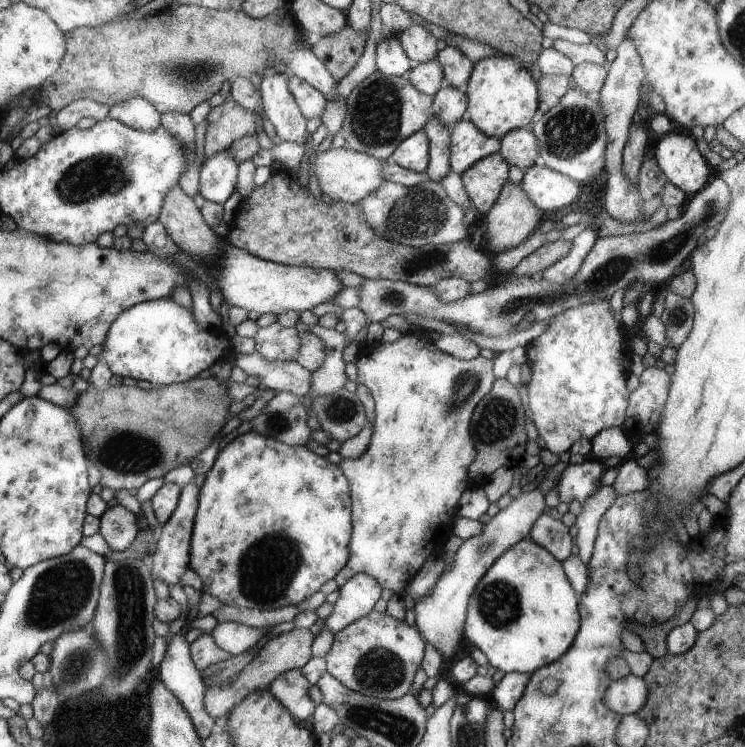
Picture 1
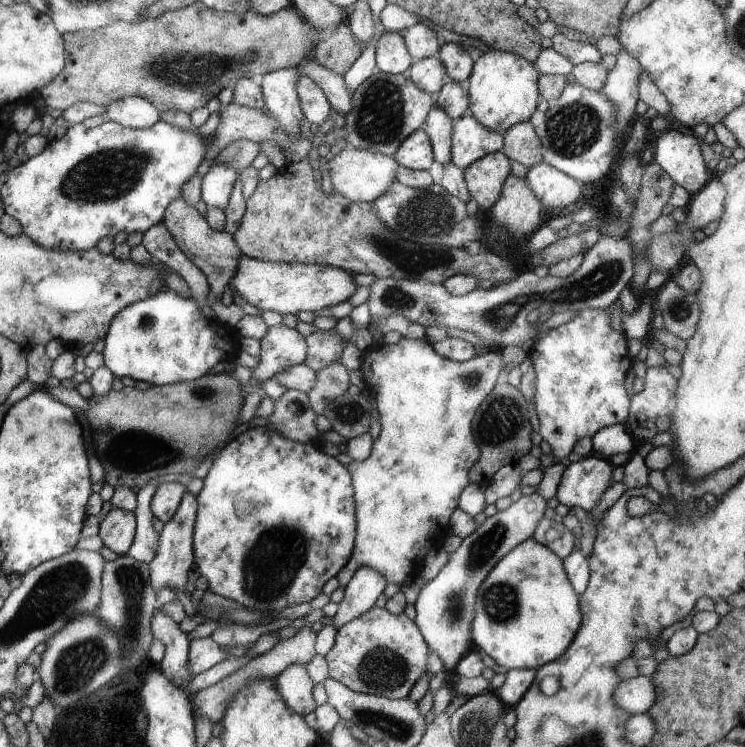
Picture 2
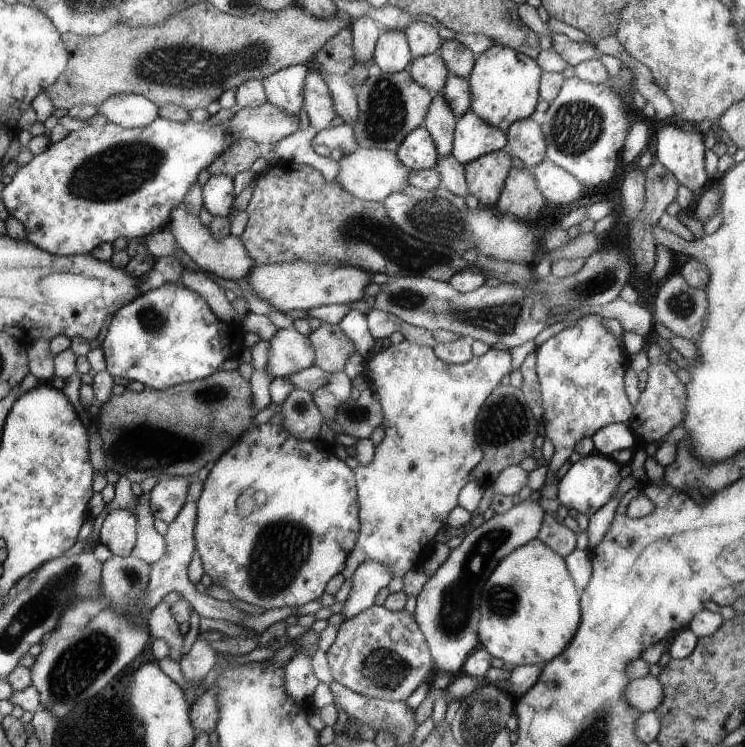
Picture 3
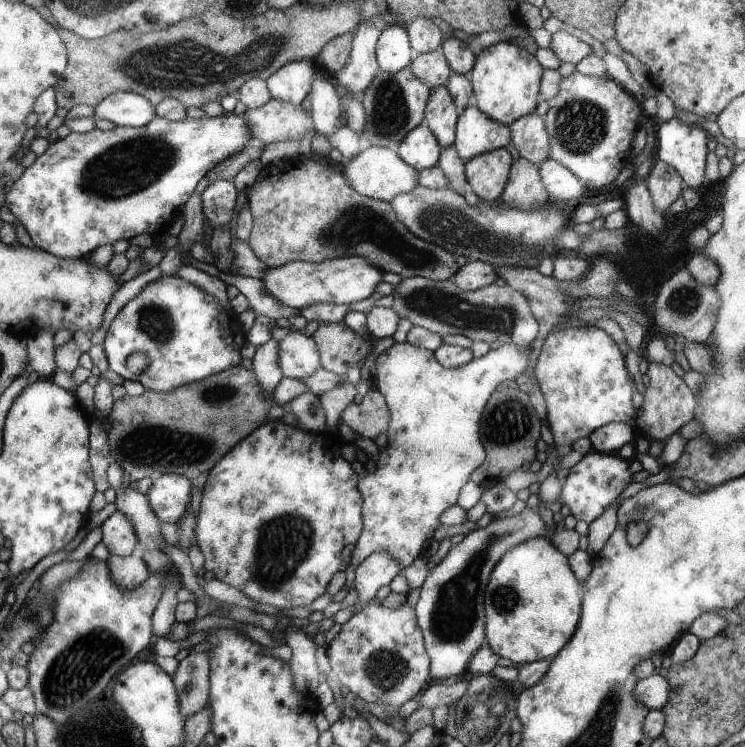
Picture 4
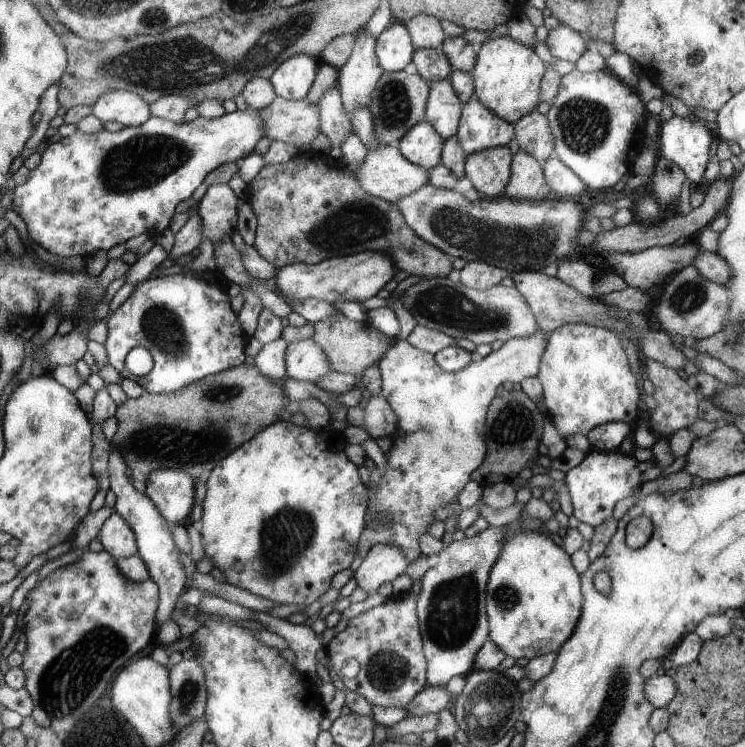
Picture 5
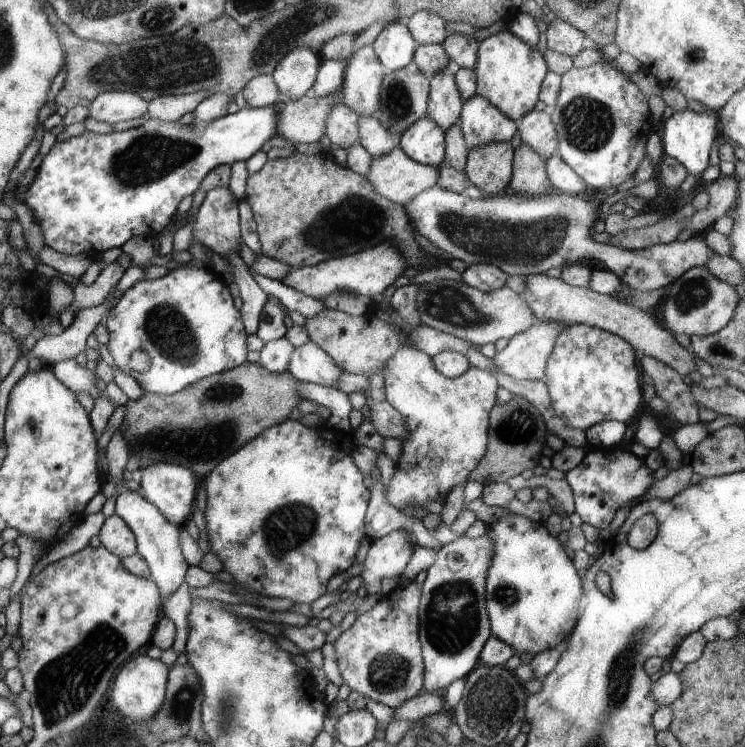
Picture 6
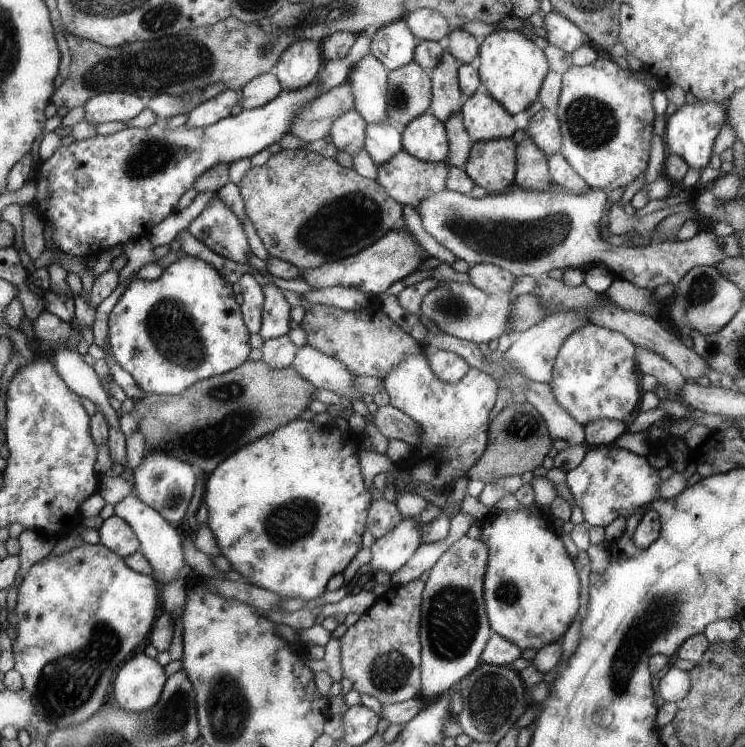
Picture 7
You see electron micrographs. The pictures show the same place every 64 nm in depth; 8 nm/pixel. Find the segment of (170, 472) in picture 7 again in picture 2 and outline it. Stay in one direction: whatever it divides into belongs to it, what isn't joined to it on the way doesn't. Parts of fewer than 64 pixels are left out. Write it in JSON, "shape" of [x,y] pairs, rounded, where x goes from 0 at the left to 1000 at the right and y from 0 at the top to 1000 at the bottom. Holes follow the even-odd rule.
{"shape":[[[242,645],[215,647],[203,669],[205,691],[219,700],[231,697],[248,661],[250,653]]]}

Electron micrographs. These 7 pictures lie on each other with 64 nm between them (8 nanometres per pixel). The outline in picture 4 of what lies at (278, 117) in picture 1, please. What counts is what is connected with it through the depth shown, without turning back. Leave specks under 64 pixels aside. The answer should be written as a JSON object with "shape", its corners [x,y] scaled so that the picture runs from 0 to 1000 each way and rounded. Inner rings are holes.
{"shape":[[[400,80],[373,92],[365,103],[357,106],[365,133],[389,137],[392,142],[404,142],[416,126],[423,96],[419,83]]]}

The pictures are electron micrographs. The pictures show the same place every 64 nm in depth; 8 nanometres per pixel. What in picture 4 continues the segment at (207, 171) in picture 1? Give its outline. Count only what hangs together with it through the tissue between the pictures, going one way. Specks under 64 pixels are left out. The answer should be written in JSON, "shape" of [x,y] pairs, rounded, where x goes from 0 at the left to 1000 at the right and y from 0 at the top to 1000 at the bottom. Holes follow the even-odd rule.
{"shape":[[[290,241],[271,257],[271,286],[285,305],[309,300],[319,258],[314,244]]]}

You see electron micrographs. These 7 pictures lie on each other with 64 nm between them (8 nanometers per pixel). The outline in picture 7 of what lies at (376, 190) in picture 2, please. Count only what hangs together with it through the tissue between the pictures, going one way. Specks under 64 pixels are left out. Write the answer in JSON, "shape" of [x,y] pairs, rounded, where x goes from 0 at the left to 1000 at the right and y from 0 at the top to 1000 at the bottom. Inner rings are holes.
{"shape":[[[540,199],[534,202],[532,209],[526,209],[518,220],[506,222],[505,242],[518,254],[518,260],[523,260],[523,265],[529,265],[542,278],[548,276],[560,280],[566,265],[599,253],[599,241],[604,236],[604,225],[607,222],[600,216],[569,217]]]}

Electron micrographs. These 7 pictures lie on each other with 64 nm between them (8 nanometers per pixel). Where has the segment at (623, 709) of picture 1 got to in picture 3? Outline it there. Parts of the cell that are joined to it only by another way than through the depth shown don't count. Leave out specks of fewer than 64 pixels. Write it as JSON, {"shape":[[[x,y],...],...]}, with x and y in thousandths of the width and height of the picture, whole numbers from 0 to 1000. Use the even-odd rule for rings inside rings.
{"shape":[[[870,904],[864,908],[847,909],[840,918],[840,940],[859,953],[879,952],[891,937],[891,921],[882,905]]]}

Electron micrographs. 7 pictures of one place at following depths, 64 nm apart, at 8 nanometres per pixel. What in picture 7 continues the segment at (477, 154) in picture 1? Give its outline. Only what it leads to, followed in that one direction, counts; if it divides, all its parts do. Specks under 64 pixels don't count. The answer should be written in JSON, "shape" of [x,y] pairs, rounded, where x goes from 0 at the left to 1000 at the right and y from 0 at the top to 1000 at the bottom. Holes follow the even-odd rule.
{"shape":[[[647,118],[627,130],[619,153],[634,191],[687,185],[695,174],[689,154]]]}

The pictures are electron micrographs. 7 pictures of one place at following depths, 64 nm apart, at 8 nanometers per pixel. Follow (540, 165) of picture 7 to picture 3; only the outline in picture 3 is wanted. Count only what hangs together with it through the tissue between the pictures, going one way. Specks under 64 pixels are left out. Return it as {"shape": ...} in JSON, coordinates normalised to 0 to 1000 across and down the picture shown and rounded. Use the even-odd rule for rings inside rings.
{"shape":[[[690,224],[678,242],[677,257],[666,273],[677,289],[693,289],[701,297],[717,297],[725,292],[725,284],[733,270],[728,254],[717,241],[713,228]]]}

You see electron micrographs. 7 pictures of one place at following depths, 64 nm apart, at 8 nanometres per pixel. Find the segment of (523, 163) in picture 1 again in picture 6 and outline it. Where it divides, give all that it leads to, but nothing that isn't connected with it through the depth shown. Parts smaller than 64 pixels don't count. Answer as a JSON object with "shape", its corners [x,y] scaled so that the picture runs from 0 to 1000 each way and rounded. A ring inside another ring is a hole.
{"shape":[[[715,147],[705,153],[694,175],[701,190],[722,203],[730,214],[749,206],[749,179],[738,147]]]}

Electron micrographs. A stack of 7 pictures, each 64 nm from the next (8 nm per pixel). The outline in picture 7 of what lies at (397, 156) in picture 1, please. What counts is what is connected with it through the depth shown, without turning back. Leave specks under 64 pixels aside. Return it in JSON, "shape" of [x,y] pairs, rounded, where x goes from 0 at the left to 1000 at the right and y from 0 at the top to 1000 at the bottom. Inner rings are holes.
{"shape":[[[569,151],[544,169],[540,199],[569,217],[596,217],[603,210],[603,181],[597,165]]]}

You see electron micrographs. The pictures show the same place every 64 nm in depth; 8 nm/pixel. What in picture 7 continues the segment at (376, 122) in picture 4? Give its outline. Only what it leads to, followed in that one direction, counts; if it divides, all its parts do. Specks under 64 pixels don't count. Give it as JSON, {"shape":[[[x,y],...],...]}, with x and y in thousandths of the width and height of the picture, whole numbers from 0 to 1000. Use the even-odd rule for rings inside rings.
{"shape":[[[554,80],[522,95],[519,126],[519,163],[548,167],[556,158],[566,155],[581,137],[577,95]]]}

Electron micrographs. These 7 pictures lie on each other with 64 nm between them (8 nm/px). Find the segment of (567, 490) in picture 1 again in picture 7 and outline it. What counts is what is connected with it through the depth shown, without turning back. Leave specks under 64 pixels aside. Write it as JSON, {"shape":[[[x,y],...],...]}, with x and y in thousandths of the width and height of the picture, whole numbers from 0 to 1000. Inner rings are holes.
{"shape":[[[796,598],[787,604],[784,616],[770,629],[760,633],[760,648],[765,653],[773,676],[781,681],[784,697],[792,704],[813,707],[821,696],[830,693],[832,685],[836,692],[848,691],[856,681],[864,681],[860,697],[851,710],[851,728],[860,734],[872,731],[883,720],[887,699],[881,684],[868,683],[872,672],[878,672],[881,661],[886,664],[886,640],[883,632],[870,618],[867,610],[856,610],[836,600]]]}

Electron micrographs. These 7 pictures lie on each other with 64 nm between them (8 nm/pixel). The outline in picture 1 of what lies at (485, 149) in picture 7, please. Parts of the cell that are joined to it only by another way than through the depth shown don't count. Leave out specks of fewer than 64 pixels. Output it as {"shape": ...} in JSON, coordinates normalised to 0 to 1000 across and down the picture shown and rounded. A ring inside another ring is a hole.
{"shape":[[[670,203],[658,206],[631,222],[619,236],[635,276],[646,285],[655,285],[682,241],[682,217]]]}

